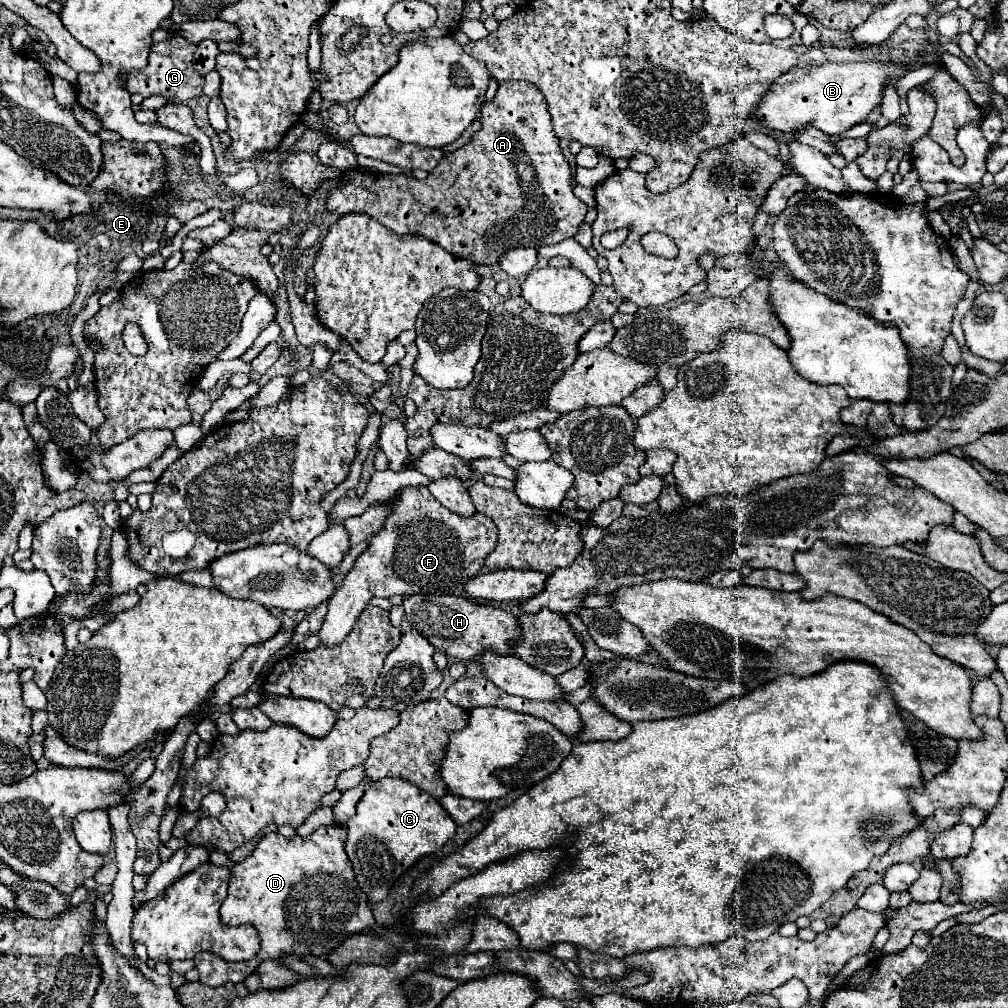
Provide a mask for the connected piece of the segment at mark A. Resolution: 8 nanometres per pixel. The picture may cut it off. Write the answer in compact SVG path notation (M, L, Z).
M527 80L501 82L495 98L481 108L481 130L473 134L467 146L443 156L425 180L415 180L407 174L375 174L363 166L355 166L339 176L337 186L327 194L325 208L333 218L367 214L393 234L425 236L455 258L471 260L477 266L493 266L513 248L539 248L571 238L587 212L587 204L573 194L571 168L561 154L559 138L553 132L545 96Z

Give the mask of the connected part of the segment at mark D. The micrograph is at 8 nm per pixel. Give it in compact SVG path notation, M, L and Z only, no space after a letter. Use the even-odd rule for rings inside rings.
M341 824L319 826L307 838L283 838L271 832L251 856L231 868L233 880L221 904L221 920L225 924L255 924L261 936L261 950L245 962L227 962L209 951L197 954L195 968L203 984L243 982L263 960L281 958L283 954L325 956L349 934L375 924L367 896L357 888L351 862L345 854L345 836L347 830Z

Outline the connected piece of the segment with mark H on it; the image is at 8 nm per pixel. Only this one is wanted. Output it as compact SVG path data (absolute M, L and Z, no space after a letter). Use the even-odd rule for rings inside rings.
M413 594L403 598L405 618L411 626L433 644L435 650L447 654L457 660L477 660L477 656L485 650L497 650L501 654L513 654L509 648L509 640L517 640L517 618L511 612L501 608L493 608L491 604L477 604L465 596L451 594Z

